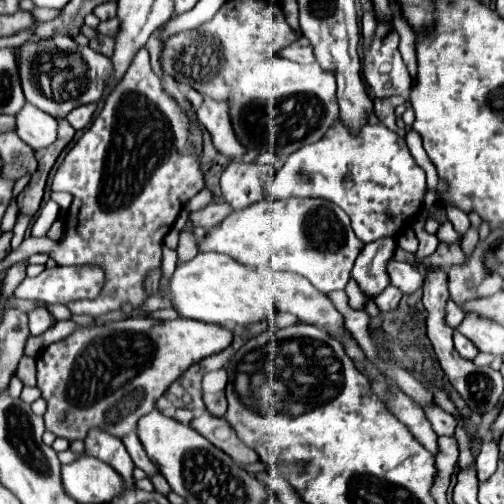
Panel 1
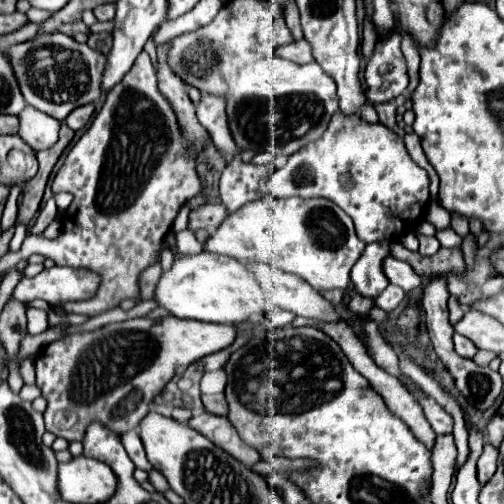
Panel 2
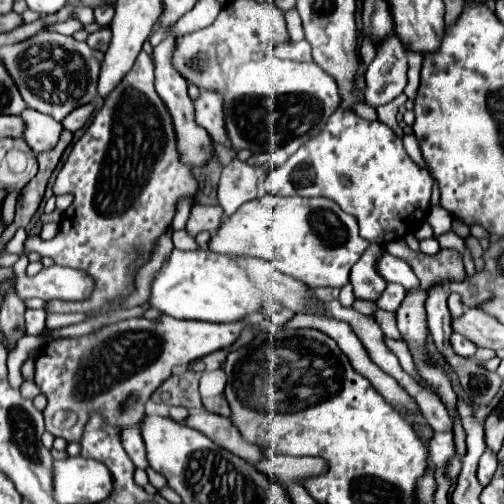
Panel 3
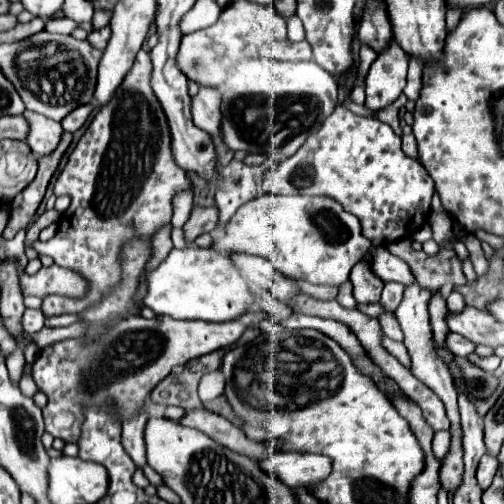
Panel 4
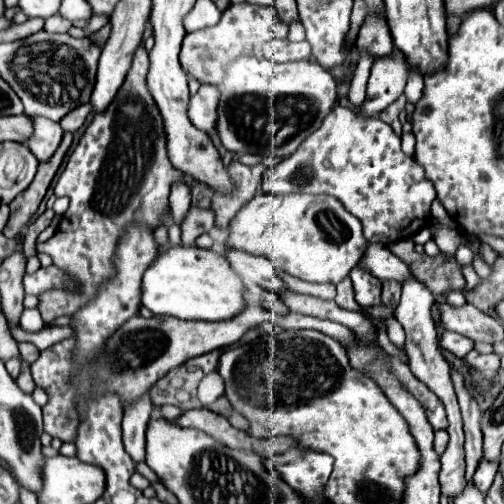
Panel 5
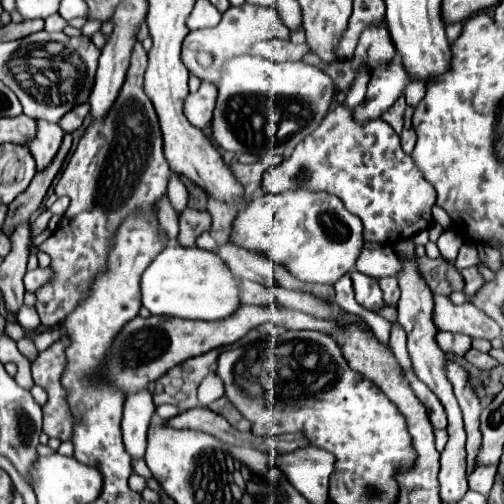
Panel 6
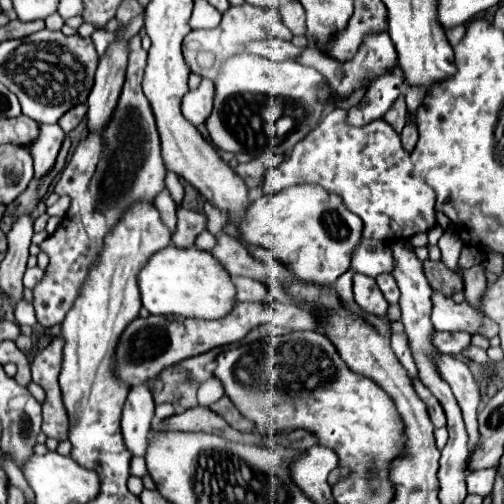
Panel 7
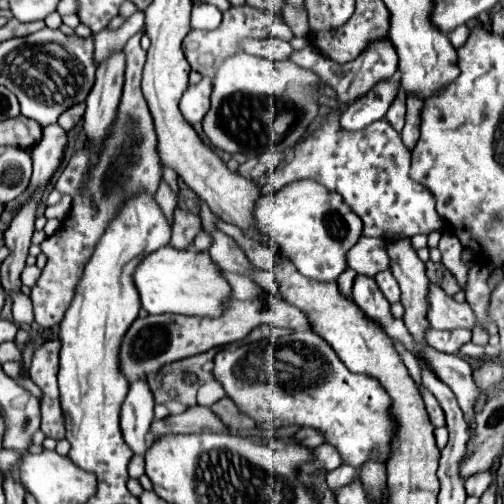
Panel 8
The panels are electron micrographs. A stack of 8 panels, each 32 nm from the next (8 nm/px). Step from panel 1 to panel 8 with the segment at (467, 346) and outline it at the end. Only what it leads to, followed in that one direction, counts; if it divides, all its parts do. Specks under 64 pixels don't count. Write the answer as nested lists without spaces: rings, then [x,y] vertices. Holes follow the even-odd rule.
[[[434,328],[428,330],[428,344],[446,354],[458,354],[460,346],[470,342],[470,338],[472,332],[468,330],[452,330],[452,332],[440,332]]]

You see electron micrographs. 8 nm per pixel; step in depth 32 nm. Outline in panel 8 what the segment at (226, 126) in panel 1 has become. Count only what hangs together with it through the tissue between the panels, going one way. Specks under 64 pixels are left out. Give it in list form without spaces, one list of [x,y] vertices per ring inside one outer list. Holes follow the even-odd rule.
[[[202,78],[198,86],[188,86],[182,96],[182,114],[190,124],[200,124],[206,112],[210,110],[210,94],[212,82],[210,78]]]

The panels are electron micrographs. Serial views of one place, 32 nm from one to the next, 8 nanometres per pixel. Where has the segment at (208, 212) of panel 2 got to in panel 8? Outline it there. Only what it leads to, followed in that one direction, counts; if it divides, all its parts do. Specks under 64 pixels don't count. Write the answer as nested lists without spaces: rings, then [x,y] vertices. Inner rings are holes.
[[[176,208],[170,244],[174,248],[190,248],[198,232],[202,232],[202,220],[200,220],[200,216]]]

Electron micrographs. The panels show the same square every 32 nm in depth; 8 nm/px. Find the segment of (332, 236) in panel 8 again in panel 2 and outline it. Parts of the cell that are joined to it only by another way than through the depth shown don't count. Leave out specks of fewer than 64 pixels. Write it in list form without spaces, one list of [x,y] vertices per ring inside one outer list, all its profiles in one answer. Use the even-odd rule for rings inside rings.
[[[264,196],[226,216],[226,220],[208,236],[204,250],[234,256],[244,262],[258,262],[292,272],[308,280],[316,290],[346,288],[350,270],[364,252],[364,242],[356,236],[352,218],[324,198],[272,198]]]

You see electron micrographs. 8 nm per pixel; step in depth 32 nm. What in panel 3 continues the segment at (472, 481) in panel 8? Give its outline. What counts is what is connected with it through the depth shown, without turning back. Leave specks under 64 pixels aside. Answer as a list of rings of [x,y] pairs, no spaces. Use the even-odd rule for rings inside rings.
[[[486,448],[486,452],[482,454],[480,462],[478,462],[478,480],[482,486],[488,486],[494,472],[496,472],[498,460],[496,460],[496,452],[492,452],[490,448]]]

